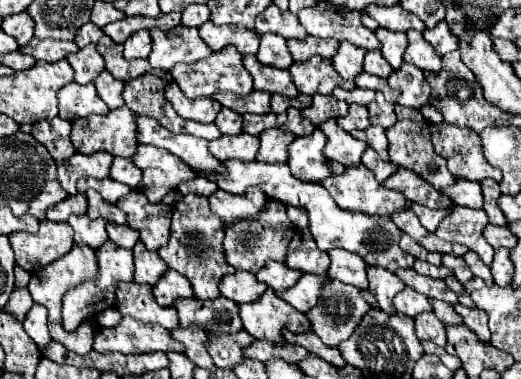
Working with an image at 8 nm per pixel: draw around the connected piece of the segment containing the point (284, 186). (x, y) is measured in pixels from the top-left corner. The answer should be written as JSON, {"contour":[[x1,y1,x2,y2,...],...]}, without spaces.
{"contour":[[223,161,223,171,225,173,207,173,201,169,193,169,199,177,211,179,217,183,219,189,229,191,229,193,245,193,247,187,259,187,267,197,279,199,285,205,295,205,295,207,305,207,309,213,309,231,321,251,331,251,333,247,357,253,367,265,379,265,387,271,397,271,399,267,413,267,413,257,399,247,399,237,401,231,397,225,391,221,391,217,381,217,381,215,367,215,367,213,357,213,357,211,345,211,335,205,335,201,321,189,317,183,303,183,297,181,287,163,259,163,259,161]]}

